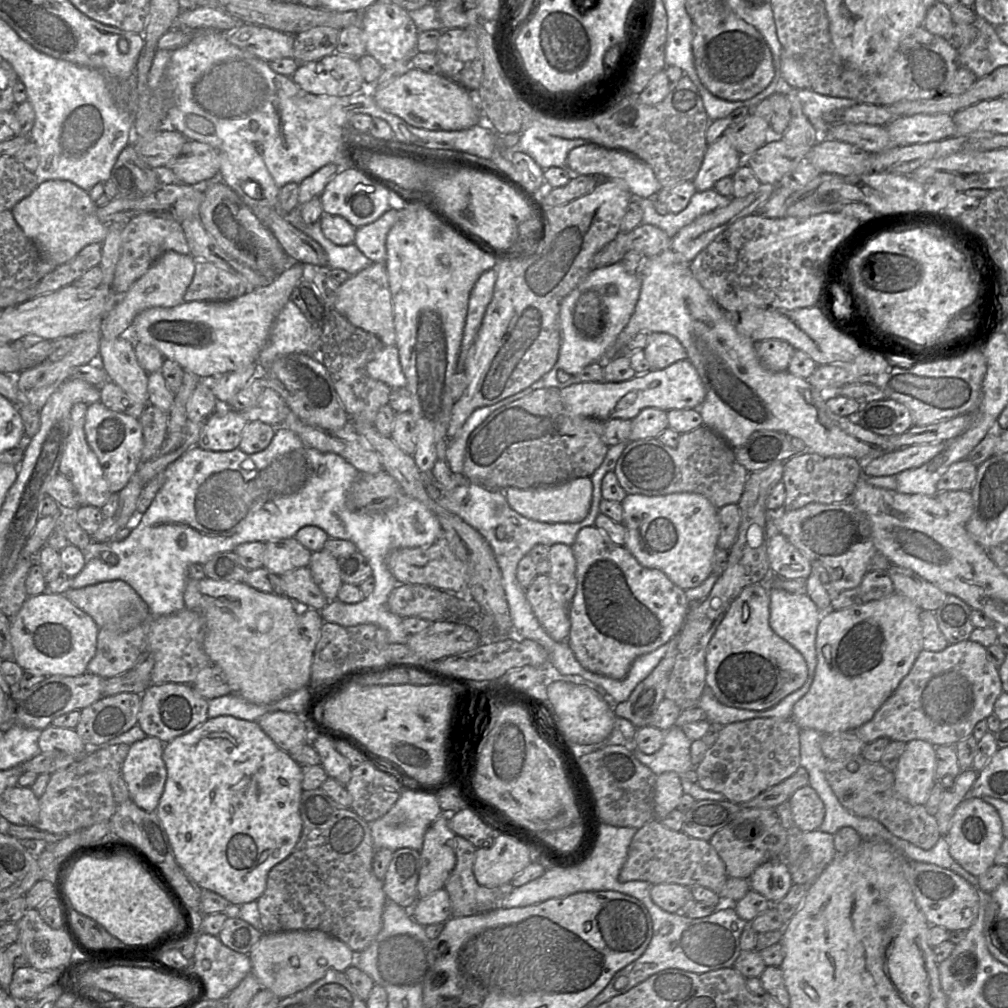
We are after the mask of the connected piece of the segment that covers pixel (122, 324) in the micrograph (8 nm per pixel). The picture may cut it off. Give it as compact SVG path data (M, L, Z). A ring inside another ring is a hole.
M167 251L138 279L130 289L116 302L105 315L101 324L102 338L113 340L120 336L128 336L134 318L142 311L153 308L170 308L184 301L184 294L192 282L195 272L195 259L190 254Z

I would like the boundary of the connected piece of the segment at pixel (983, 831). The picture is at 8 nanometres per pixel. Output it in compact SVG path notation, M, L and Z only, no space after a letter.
M967 797L955 810L946 836L951 857L967 872L979 877L995 865L995 858L1005 839L1002 820L996 808L983 799Z

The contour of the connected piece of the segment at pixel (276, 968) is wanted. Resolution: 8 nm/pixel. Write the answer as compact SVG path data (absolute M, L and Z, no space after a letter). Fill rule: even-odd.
M317 929L262 933L262 936L251 947L248 953L251 962L251 971L256 976L261 987L269 989L280 999L290 996L313 984L321 979L328 970L344 972L355 964L355 955L356 953L344 942Z

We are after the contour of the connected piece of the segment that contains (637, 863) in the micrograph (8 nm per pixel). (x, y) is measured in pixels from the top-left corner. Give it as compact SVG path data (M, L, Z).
M653 818L639 828L628 848L627 859L619 873L620 882L632 880L655 884L679 884L692 888L702 886L720 894L728 878L725 864L709 841L673 831Z

